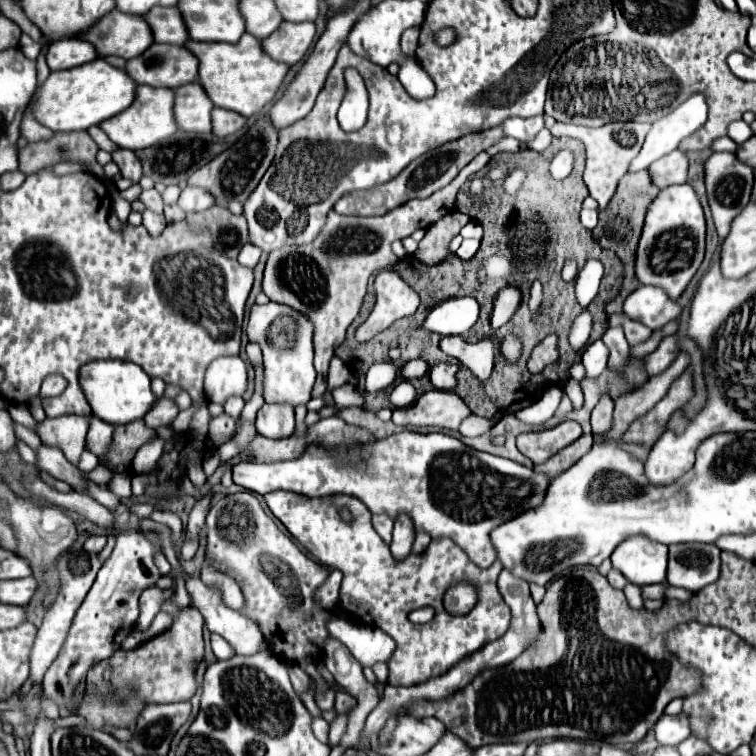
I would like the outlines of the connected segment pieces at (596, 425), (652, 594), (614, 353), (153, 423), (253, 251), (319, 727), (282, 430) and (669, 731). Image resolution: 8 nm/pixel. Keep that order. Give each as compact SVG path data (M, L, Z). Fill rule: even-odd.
M604 395L592 411L592 431L594 433L604 433L612 427L612 411L614 411L614 403L608 395Z
M644 585L640 589L644 599L664 599L664 585Z
M614 327L614 329L608 329L602 337L600 337L608 351L610 351L610 363L608 363L608 369L610 371L620 371L626 363L626 357L630 353L630 345L626 341L626 337L622 335L622 329L620 327Z
M162 397L154 403L154 409L150 409L146 415L144 415L144 421L148 427L156 429L156 427L164 427L164 425L170 425L176 415L178 415L178 405L174 403L174 399L168 399L168 397Z
M246 243L246 245L242 247L240 255L238 255L238 261L240 261L242 265L254 269L256 263L258 263L258 257L260 257L260 249L258 249L256 245L252 245L252 243Z
M314 719L312 731L318 741L322 741L322 743L328 745L328 721L324 721L324 719Z
M264 403L256 417L256 429L264 437L290 437L294 433L294 407L288 403Z
M684 713L678 715L662 715L654 725L654 737L660 745L678 745L686 737L692 735L690 719Z

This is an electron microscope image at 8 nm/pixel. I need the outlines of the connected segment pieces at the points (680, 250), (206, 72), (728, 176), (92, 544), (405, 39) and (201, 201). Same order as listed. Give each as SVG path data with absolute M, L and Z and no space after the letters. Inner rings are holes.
M688 183L662 189L646 211L636 251L636 279L642 285L664 289L666 295L676 301L704 259L704 235L706 219L694 189Z
M244 33L238 43L198 43L188 39L186 47L198 59L198 81L214 107L232 109L244 117L260 111L268 101L272 101L288 73L288 65L270 59L262 51L260 41L250 33Z
M712 153L704 161L704 183L706 183L708 205L710 205L710 211L712 211L712 219L714 219L718 237L724 239L728 235L728 231L730 231L732 219L750 201L750 191L752 191L752 183L754 183L752 167L740 163L734 153Z
M106 535L100 537L88 537L88 541L84 543L84 551L86 553L100 553L106 545Z
M406 29L402 33L402 53L404 55L414 55L416 51L416 45L418 45L418 29Z
M188 185L182 193L180 193L180 199L178 199L178 205L186 211L186 213L192 213L192 211L204 211L208 207L212 207L216 201L214 201L214 195L202 187L192 187Z

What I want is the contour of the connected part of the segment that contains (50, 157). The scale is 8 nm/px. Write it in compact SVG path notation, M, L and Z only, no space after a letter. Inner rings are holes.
M86 131L54 133L52 139L28 143L20 149L20 171L30 175L62 161L74 161L88 167L90 173L104 179L104 169L96 161L98 145Z

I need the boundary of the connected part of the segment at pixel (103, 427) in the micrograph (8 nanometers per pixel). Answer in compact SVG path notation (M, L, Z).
M98 417L90 419L90 427L86 433L86 449L92 451L96 457L104 455L106 451L110 451L110 443L112 443L112 435L114 435L114 425L104 423Z

